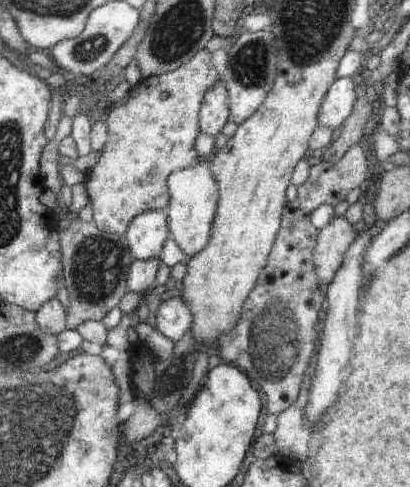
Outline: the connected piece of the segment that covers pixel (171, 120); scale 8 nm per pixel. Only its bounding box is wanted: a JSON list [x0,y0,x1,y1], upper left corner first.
[84,50,218,236]

